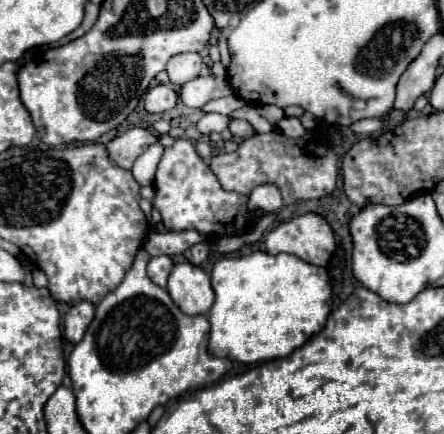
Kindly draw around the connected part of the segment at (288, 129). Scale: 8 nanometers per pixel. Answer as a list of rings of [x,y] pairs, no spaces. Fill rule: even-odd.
[[[284,117],[280,123],[278,123],[278,129],[286,135],[286,137],[304,137],[304,129],[300,125],[298,119],[288,119]]]

